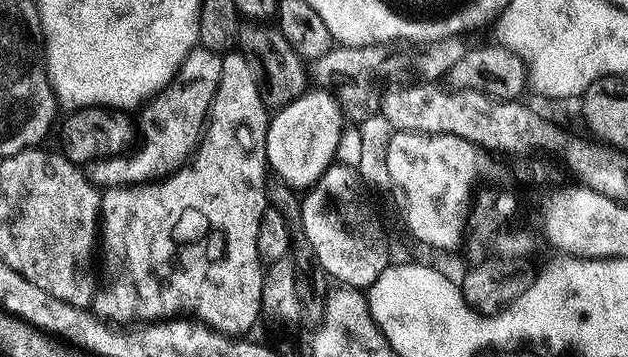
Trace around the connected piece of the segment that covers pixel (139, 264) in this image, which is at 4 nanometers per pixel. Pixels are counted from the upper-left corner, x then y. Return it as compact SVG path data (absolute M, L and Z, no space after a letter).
M230 51L222 57L222 78L211 103L205 134L193 157L176 173L153 183L127 185L107 189L102 193L100 233L170 233L170 269L162 265L162 257L138 257L126 253L122 261L130 265L126 277L138 285L150 285L150 301L134 297L130 301L130 319L138 318L138 309L150 309L147 321L174 319L178 309L194 309L203 326L231 339L241 338L257 321L262 312L262 279L264 262L258 255L258 232L266 209L266 132L271 114L264 100L264 89L259 74L254 74L251 58L242 51Z

